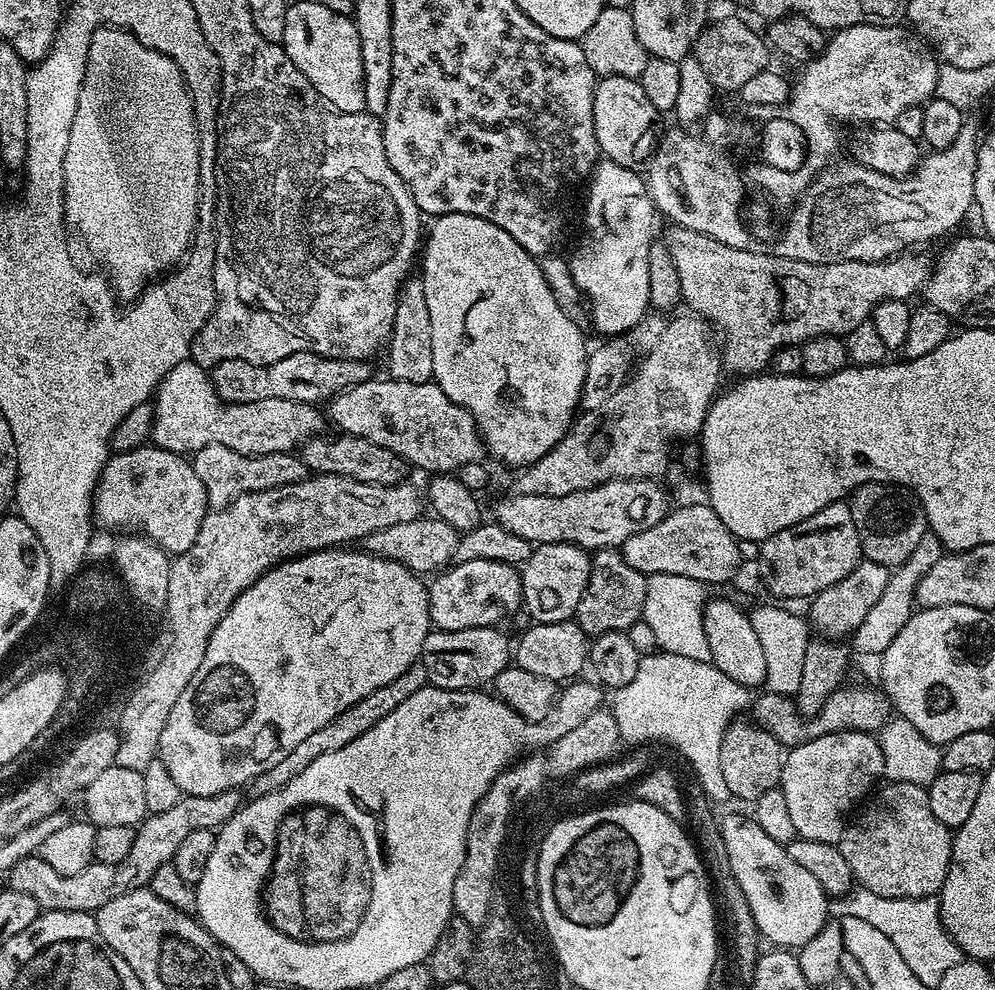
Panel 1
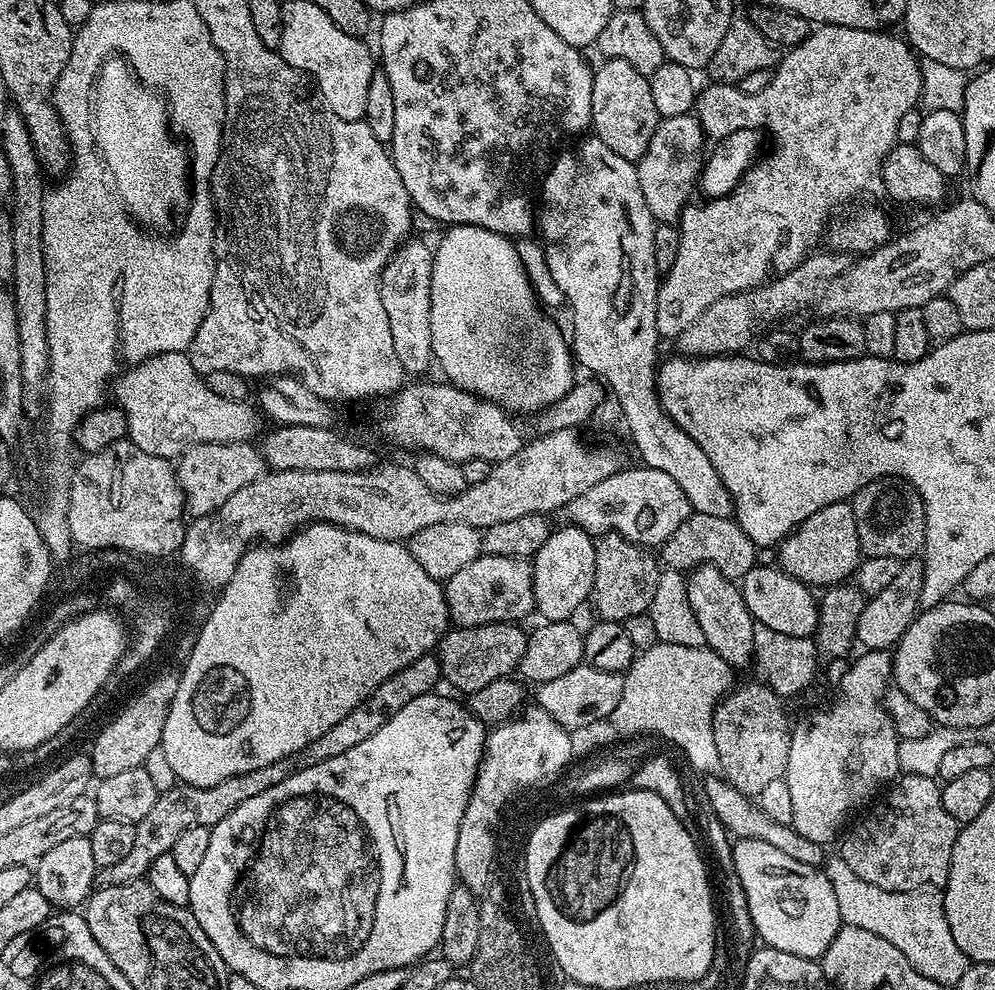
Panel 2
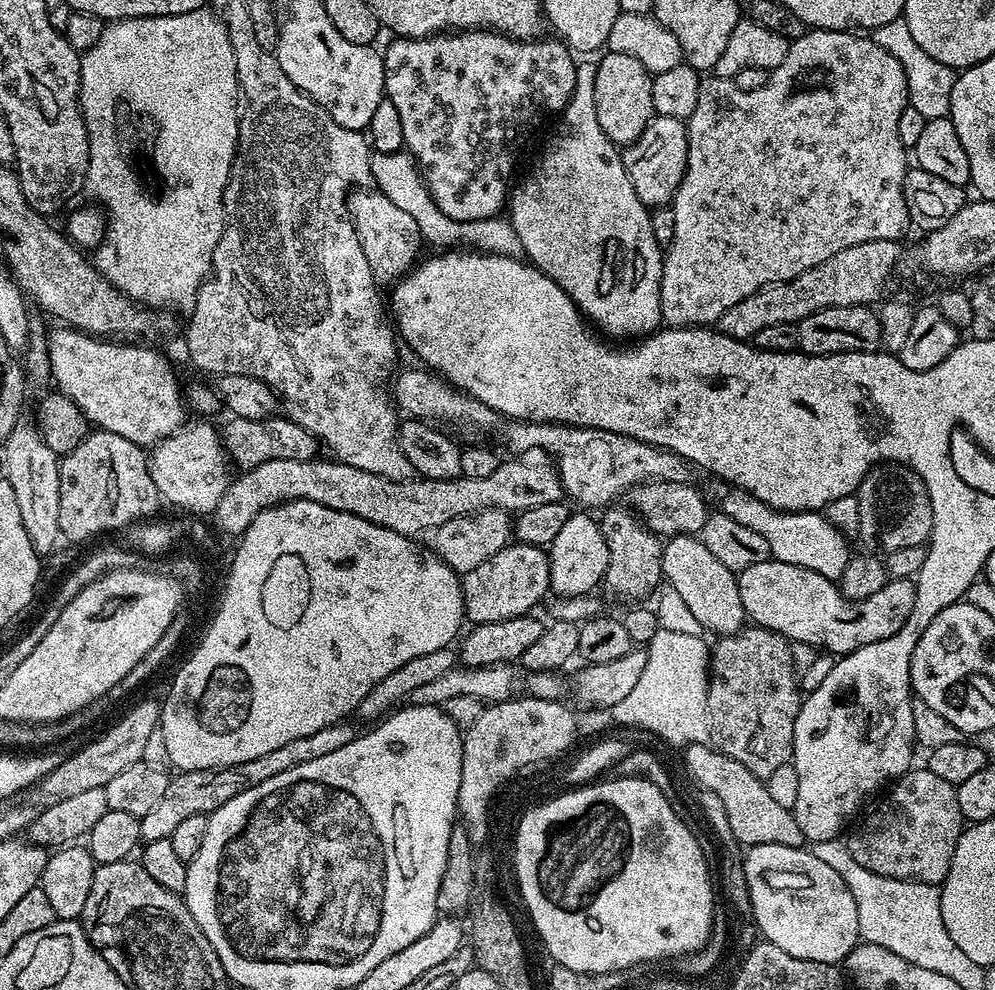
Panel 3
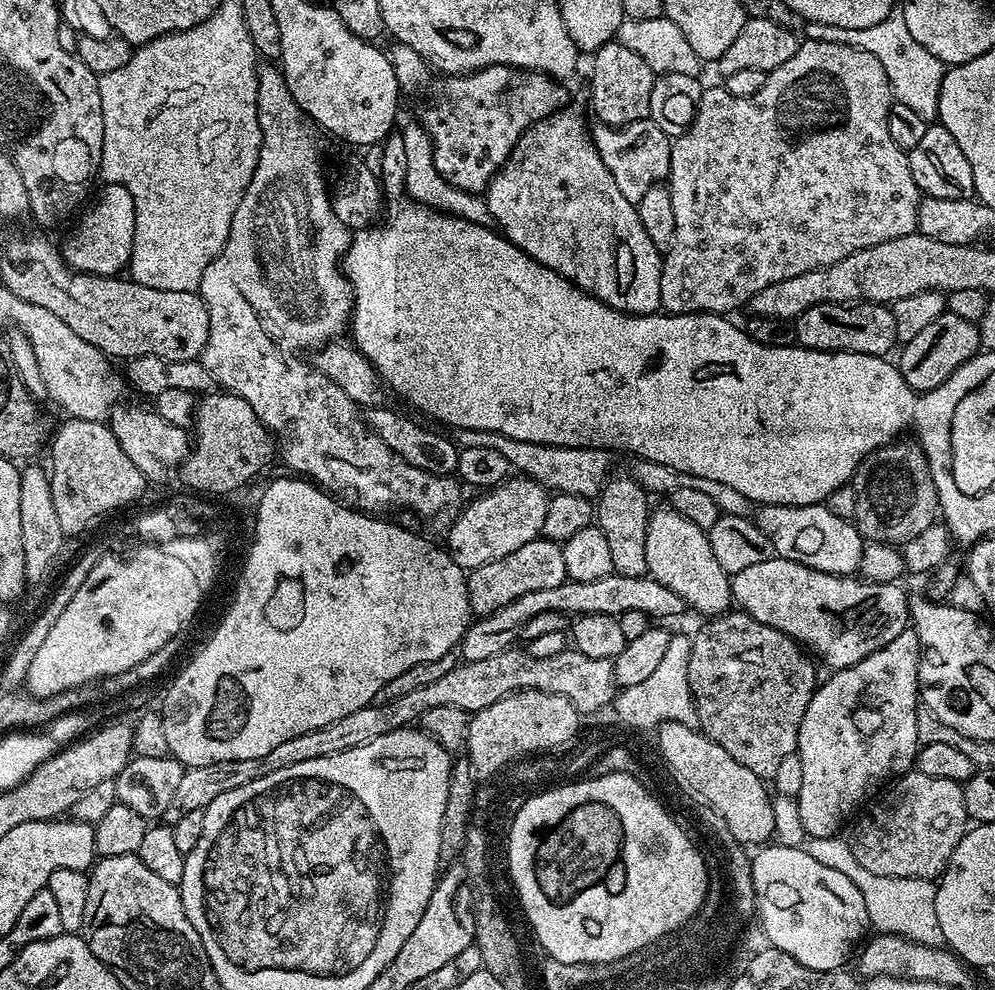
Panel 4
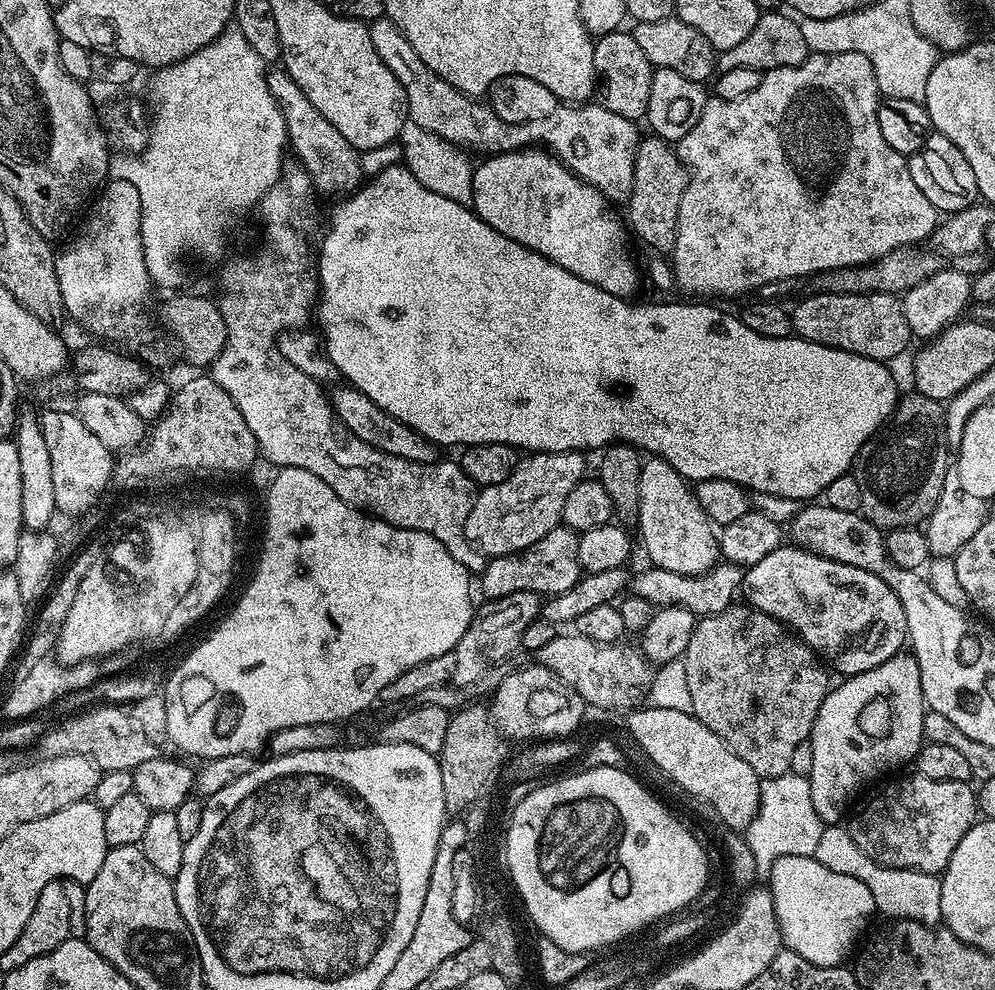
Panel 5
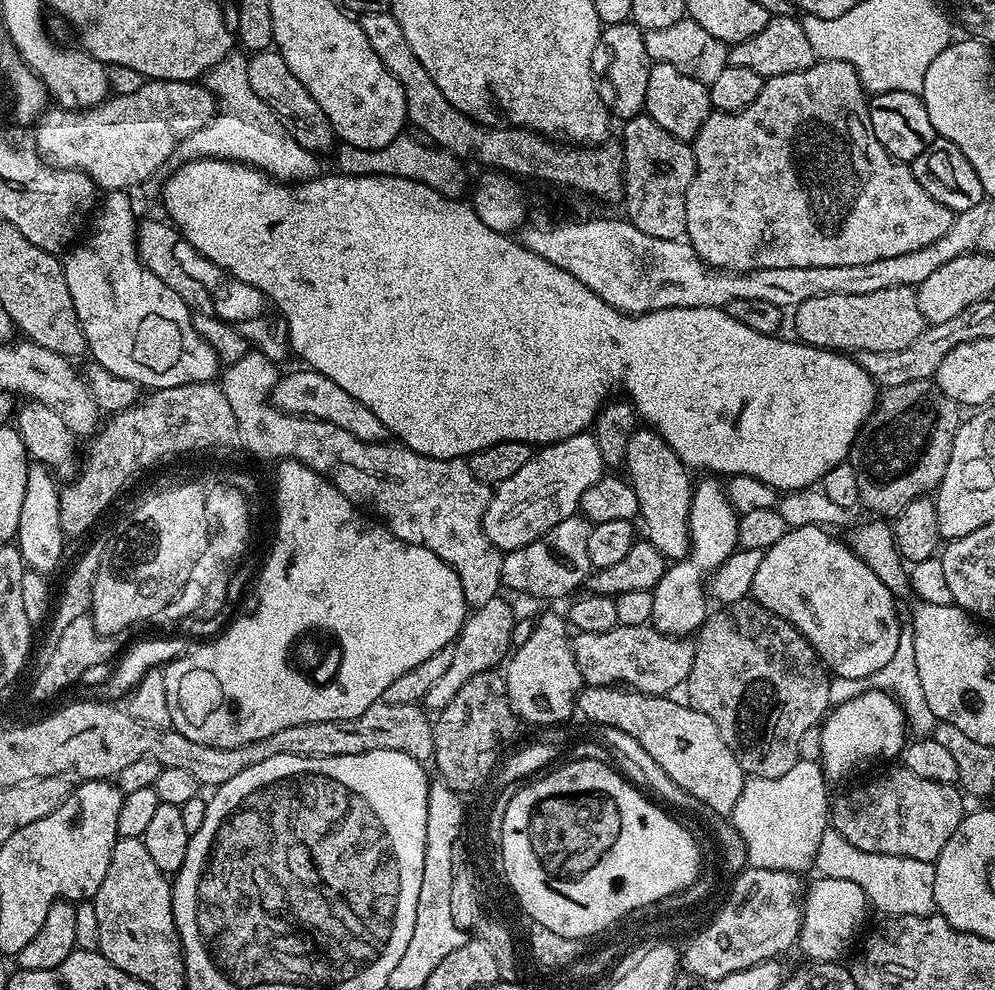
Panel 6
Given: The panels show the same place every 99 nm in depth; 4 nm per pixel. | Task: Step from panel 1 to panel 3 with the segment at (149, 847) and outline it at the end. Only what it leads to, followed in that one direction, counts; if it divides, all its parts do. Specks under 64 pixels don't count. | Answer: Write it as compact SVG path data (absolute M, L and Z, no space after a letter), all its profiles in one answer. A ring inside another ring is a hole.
M341 722L334 726L326 726L326 730L318 730L318 734L306 734L306 738L294 738L294 742L286 742L286 746L278 746L278 750L270 750L270 754L262 754L262 758L254 758L250 762L235 764L229 768L214 770L194 770L193 772L177 771L166 786L166 794L149 812L139 817L140 839L144 844L158 842L171 838L174 829L186 818L194 814L208 816L218 806L230 802L234 794L242 794L242 790L250 790L250 786L259 786L270 778L294 770L294 766L302 766L302 762L314 762L314 758L323 758L326 754L334 754L334 750L342 750L352 740L355 740L357 729L351 728L351 723Z

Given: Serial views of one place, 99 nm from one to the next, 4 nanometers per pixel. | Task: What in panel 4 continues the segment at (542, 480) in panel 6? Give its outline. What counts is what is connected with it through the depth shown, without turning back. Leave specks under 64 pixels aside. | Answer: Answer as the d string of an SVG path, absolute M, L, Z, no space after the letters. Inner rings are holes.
M523 474L515 478L509 478L504 483L497 484L494 490L477 495L480 496L477 500L470 501L468 505L465 503L459 509L460 517L453 522L452 529L448 532L448 544L446 543L446 551L458 567L471 570L486 566L486 562L506 558L506 554L514 554L514 550L526 546L526 542L541 535L550 499L549 489Z

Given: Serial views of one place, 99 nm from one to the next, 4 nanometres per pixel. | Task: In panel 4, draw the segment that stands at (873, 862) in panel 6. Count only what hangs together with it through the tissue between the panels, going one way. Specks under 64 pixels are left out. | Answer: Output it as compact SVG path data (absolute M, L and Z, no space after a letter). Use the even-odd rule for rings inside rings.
M839 835L826 838L811 838L807 841L806 850L810 858L818 858L822 866L830 866L830 870L838 870L838 874L846 874L850 882L858 890L862 890L862 898L866 902L868 923L877 933L890 936L905 936L915 944L939 945L943 941L942 926L938 926L938 910L934 910L936 901L936 884L922 878L886 878L882 874L870 874L854 858L854 850L847 839L840 840Z

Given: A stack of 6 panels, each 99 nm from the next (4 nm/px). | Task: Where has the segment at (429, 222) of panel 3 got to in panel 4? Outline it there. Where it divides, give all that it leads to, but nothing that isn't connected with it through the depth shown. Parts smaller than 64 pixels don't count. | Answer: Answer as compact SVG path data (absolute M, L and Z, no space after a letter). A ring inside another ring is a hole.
M412 122L405 129L401 129L403 138L404 157L404 188L405 195L417 203L423 203L428 208L442 211L449 216L462 218L464 221L474 222L475 225L493 227L495 220L490 214L487 199L475 193L458 190L453 184L447 183L433 162L433 144L429 134L418 122Z

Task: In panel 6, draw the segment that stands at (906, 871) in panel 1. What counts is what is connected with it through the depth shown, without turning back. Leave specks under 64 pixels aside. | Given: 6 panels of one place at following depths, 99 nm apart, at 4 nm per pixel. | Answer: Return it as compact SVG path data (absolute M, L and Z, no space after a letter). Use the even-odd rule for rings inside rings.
M902 766L892 767L896 768L835 797L830 804L831 827L858 850L933 863L964 821L965 797L956 784L929 782Z

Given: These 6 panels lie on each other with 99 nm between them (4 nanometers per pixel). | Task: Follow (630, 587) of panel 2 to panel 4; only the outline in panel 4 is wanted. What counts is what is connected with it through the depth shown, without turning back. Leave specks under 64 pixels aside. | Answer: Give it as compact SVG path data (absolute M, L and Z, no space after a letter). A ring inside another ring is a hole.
M613 475L600 490L594 500L594 524L606 534L610 546L612 567L626 576L643 576L648 571L646 558L646 532L648 530L649 493L639 483L635 475Z

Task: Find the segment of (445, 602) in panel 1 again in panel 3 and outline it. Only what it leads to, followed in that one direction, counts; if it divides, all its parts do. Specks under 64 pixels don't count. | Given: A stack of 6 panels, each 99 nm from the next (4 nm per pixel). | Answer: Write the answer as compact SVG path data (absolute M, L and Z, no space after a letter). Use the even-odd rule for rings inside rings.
M509 542L505 548L498 550L482 566L474 566L474 570L463 573L460 589L464 595L464 615L473 625L489 624L490 622L502 622L503 620L513 620L519 616L529 615L533 611L532 607L543 598L549 595L550 564L548 554L545 549L535 548L529 544L519 542Z

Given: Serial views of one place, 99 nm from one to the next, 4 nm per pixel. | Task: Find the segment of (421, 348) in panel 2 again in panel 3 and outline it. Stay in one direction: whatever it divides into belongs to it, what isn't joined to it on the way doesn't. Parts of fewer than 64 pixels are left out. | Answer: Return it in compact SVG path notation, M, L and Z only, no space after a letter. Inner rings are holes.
M353 190L348 194L348 215L356 227L358 240L362 246L362 254L366 254L366 262L370 262L372 280L378 286L395 285L412 271L421 255L418 223L409 214L394 206L383 191Z

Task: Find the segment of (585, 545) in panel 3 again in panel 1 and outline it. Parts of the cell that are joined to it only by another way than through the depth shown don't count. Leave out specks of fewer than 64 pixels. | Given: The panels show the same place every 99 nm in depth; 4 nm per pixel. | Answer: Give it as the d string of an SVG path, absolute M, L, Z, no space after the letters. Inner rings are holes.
M577 544L535 545L530 558L520 568L523 611L528 611L538 624L573 619L578 602L582 602L591 565L591 555Z

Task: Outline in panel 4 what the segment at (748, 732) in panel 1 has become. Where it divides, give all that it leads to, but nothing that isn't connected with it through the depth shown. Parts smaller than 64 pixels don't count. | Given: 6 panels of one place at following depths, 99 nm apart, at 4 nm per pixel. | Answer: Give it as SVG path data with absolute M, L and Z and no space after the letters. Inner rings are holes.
M729 610L723 616L711 617L707 622L704 622L696 634L694 633L691 639L692 649L689 652L688 678L693 702L696 704L695 723L698 725L699 731L714 742L718 742L718 746L722 746L722 750L726 750L726 754L730 754L730 758L734 758L734 762L742 762L742 766L746 766L746 770L754 770L754 774L758 774L761 778L775 777L781 762L795 753L798 730L802 726L802 714L806 714L806 706L810 706L810 698L818 687L816 668L812 665L814 663L813 657L795 640L782 634L782 630L774 630L774 626L766 626L762 622L758 622L753 616L742 610Z

